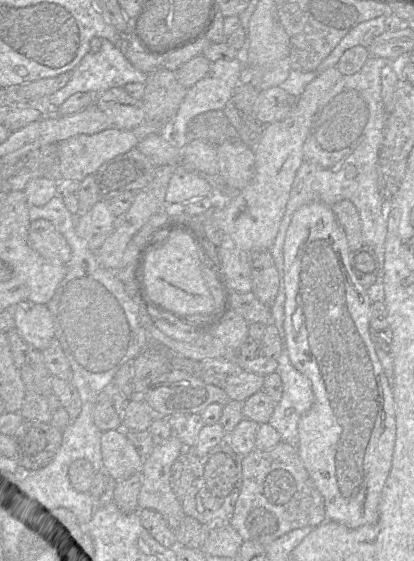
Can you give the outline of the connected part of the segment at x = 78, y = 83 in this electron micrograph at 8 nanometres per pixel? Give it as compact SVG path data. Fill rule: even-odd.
M102 39L100 50L97 53L87 53L72 70L72 75L66 85L46 98L46 107L48 107L46 115L56 114L56 109L77 92L89 92L98 96L110 88L124 87L128 83L145 83L146 77L147 74L135 68L113 43Z

